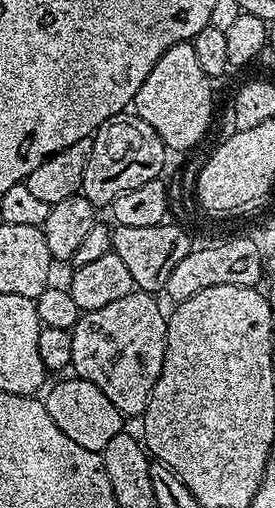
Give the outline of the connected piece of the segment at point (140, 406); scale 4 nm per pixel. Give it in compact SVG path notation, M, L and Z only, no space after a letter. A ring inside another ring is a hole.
M135 291L124 295L124 299L116 299L116 303L108 303L108 307L100 307L91 313L82 313L73 327L72 359L73 372L88 383L96 383L112 403L127 418L137 418L145 413L152 387L162 370L164 351L166 350L166 318L158 306L157 296Z

